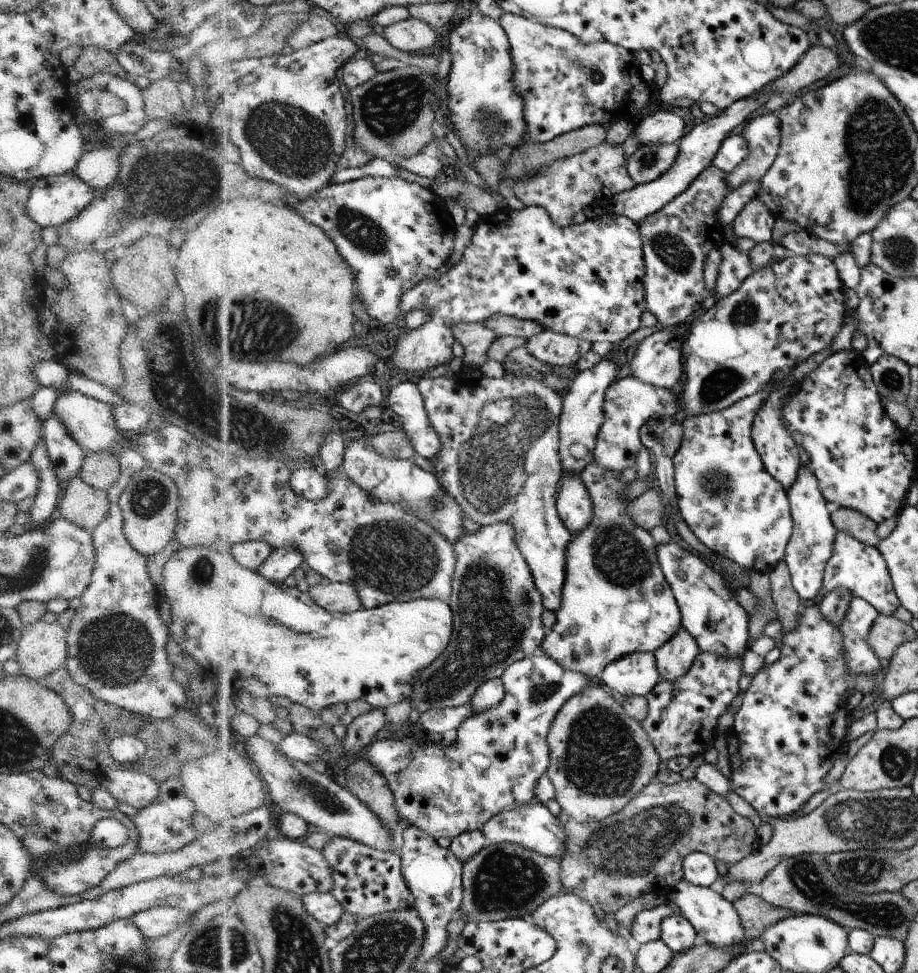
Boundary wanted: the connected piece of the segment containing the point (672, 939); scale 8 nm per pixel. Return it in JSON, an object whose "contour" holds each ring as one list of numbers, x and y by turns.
{"contour":[[674,912,664,918,662,922,661,939,672,950,673,954,680,954,690,950,696,940,696,930,687,918,680,913]]}

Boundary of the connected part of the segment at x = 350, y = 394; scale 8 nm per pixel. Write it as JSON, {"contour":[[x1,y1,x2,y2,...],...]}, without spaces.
{"contour":[[362,378,356,384,352,384,350,388,342,390,337,400,348,410,362,413,369,406,382,407,386,396,384,396,382,386,376,380]]}

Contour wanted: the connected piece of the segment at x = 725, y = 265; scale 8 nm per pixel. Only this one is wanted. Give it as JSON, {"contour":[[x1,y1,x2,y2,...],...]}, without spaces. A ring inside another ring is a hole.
{"contour":[[723,241,720,254,722,254,722,260,712,291,714,301,734,293,743,284,743,281,754,272,751,255,746,251,736,249,732,242]]}

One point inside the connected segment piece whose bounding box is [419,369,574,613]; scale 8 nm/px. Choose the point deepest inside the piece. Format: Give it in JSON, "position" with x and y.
{"position":[500,460]}

